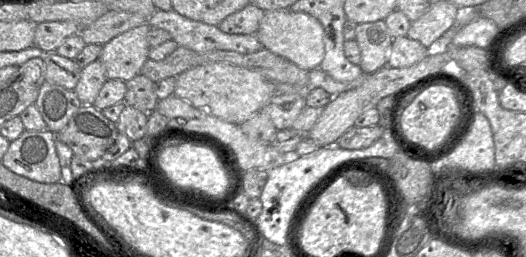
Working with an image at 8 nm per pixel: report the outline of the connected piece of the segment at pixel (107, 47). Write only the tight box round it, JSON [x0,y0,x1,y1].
[98,22,151,81]

